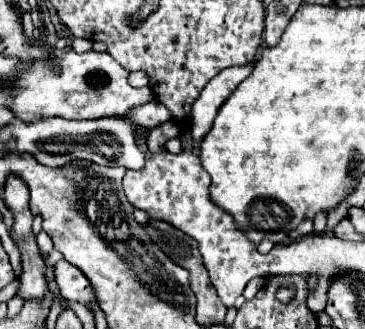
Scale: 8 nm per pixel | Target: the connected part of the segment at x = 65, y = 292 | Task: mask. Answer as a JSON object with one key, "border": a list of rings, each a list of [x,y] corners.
{"border":[[[58,262],[54,266],[54,276],[58,282],[58,288],[62,292],[62,296],[70,302],[80,302],[84,306],[90,308],[92,302],[96,302],[96,294],[94,288],[90,284],[90,280],[84,276],[84,272],[68,262]]]}

